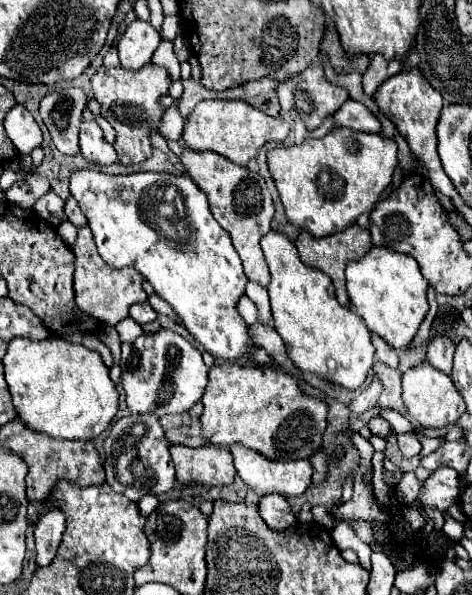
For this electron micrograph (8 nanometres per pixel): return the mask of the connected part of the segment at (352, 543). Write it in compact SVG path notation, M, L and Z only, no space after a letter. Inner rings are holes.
M338 522L332 530L330 530L330 534L332 534L332 538L334 538L334 542L336 542L336 546L338 548L342 548L342 550L354 550L356 554L358 554L358 558L360 558L360 564L366 568L366 570L370 570L370 554L372 554L372 548L368 546L368 544L364 544L356 534L354 534L354 530L352 530L352 526L348 524L348 522Z

